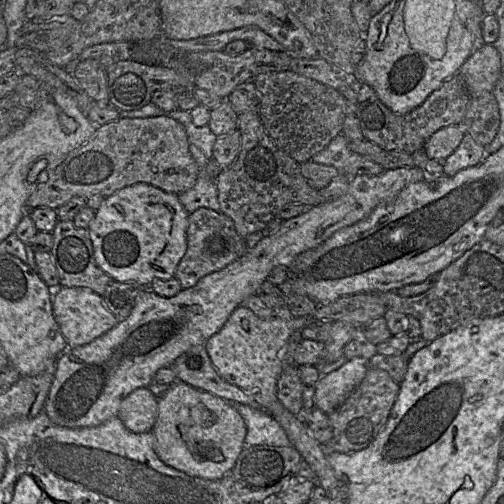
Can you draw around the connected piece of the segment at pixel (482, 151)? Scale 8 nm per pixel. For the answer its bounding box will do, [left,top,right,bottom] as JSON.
[442,132,486,177]

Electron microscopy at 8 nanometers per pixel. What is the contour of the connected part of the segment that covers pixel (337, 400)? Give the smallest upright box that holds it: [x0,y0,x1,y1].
[315,355,369,414]

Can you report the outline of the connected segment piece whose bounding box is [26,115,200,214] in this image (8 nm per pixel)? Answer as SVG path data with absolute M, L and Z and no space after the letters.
M167 115L148 117L148 118L118 118L115 121L106 123L101 126L96 126L97 129L95 133L85 142L81 147L72 151L68 154L52 171L48 172L49 177L46 182L43 183L33 183L33 190L30 193L26 201L26 214L27 210L33 210L40 207L49 207L53 209L58 209L60 206L69 202L73 197L83 197L88 199L92 195L100 194L105 197L109 197L116 193L120 189L131 186L133 184L144 182L153 185L165 192L176 194L177 196L189 189L191 189L197 182L198 176L200 174L200 168L189 151L189 141L187 133L183 125L170 118Z

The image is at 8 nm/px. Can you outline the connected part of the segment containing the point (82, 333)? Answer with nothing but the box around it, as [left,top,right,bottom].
[53,287,119,348]

